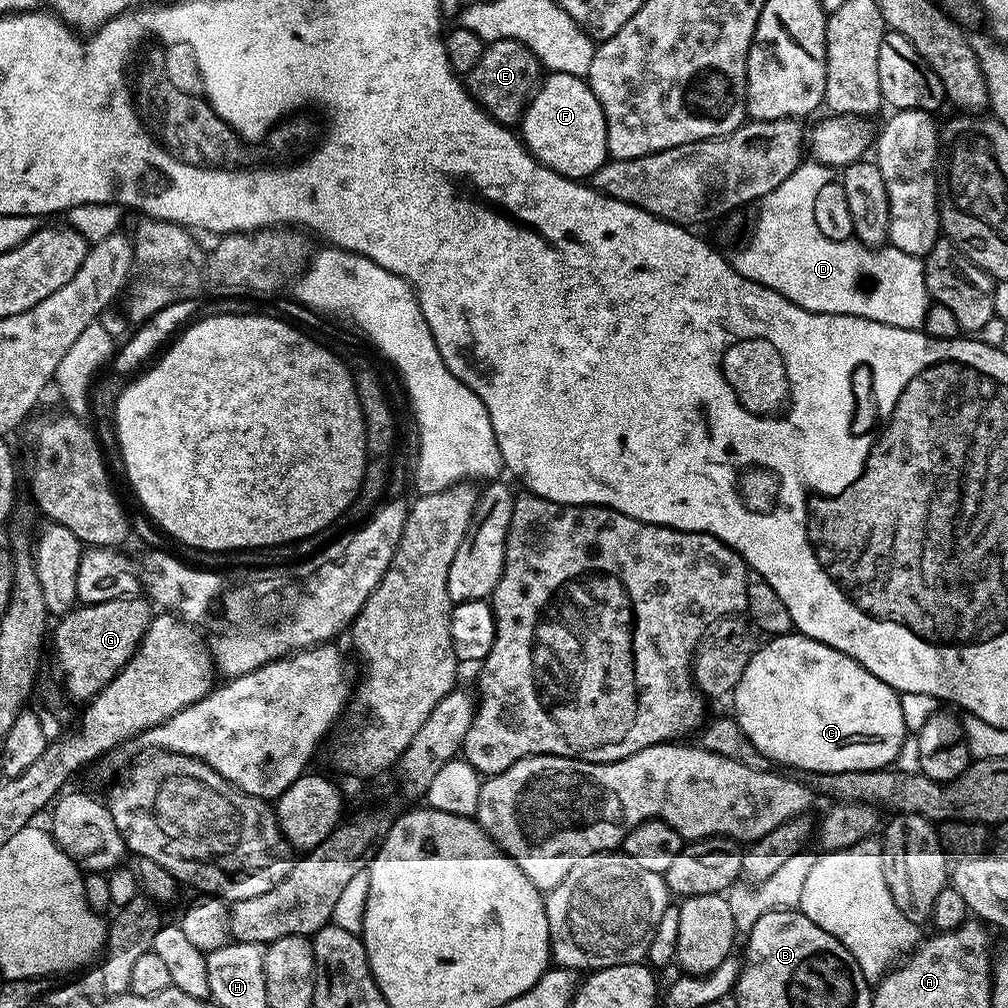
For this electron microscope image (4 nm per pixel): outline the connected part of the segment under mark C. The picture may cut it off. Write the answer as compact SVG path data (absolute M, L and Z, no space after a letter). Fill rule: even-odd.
M789 634L786 636L771 637L760 649L758 647L751 653L749 664L742 673L735 689L730 695L732 701L731 715L738 722L742 734L754 742L754 746L760 751L773 765L785 764L788 768L801 768L804 774L813 772L879 772L895 765L896 755L902 750L902 742L906 735L906 729L902 722L902 706L900 697L882 678L874 678L870 670L866 670L854 658L826 646L809 636L799 634Z

